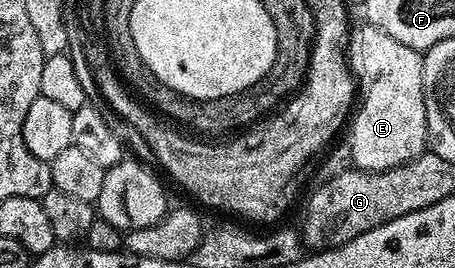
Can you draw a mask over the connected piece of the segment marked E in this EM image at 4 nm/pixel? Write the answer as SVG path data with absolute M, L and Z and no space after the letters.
M365 22L364 27L353 26L348 37L348 66L351 67L355 82L358 84L358 106L350 119L352 136L346 139L352 150L353 164L361 171L385 171L394 169L411 159L425 154L428 147L428 126L426 125L426 105L422 69L424 61L421 52L394 41L390 33L378 29L373 23Z

